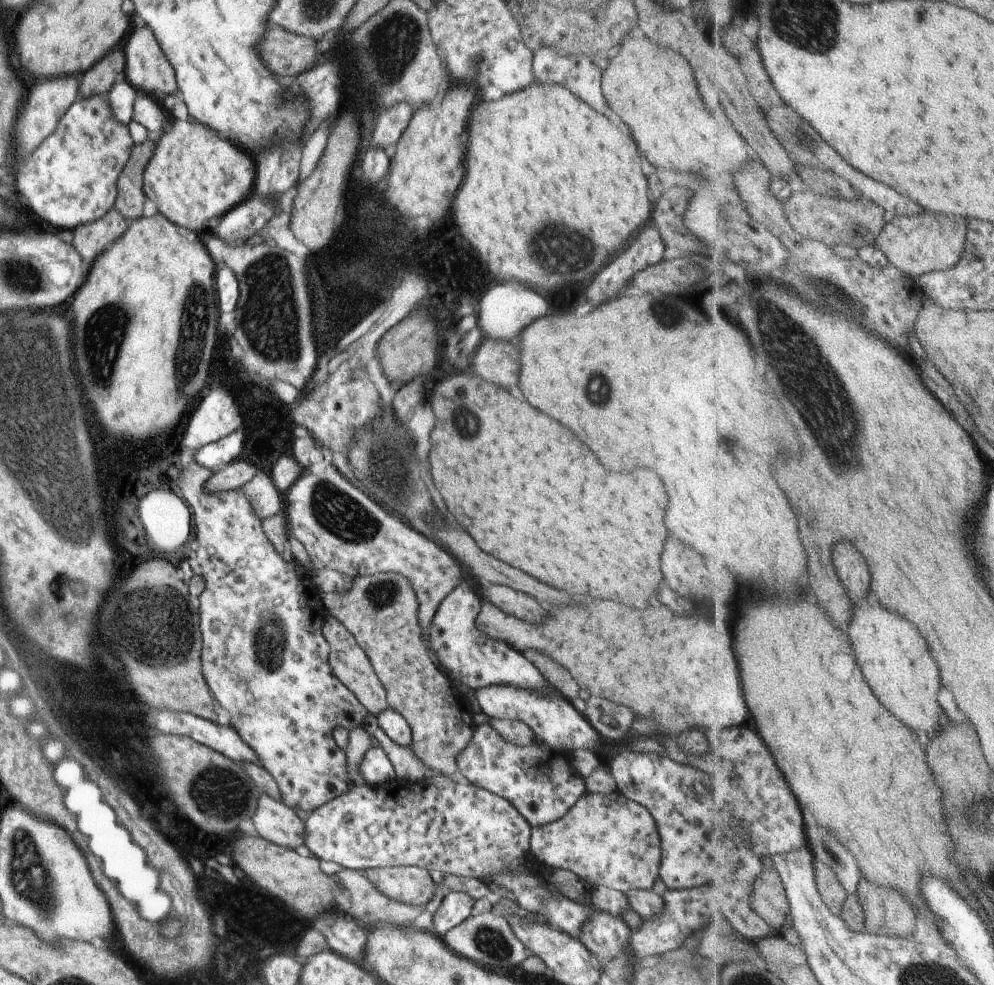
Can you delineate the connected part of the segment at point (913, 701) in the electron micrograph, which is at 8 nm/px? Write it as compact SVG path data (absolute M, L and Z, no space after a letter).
M882 604L870 608L856 606L850 632L856 652L860 652L860 664L864 664L868 680L872 680L872 688L876 688L876 694L896 712L896 718L906 722L914 732L926 730L930 738L950 725L950 718L938 698L942 690L940 666L932 656L928 640L914 622Z

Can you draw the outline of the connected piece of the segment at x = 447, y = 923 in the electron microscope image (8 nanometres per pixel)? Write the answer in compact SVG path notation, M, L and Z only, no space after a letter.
M447 890L440 908L436 910L432 933L442 938L449 930L456 928L471 915L475 900L465 892Z

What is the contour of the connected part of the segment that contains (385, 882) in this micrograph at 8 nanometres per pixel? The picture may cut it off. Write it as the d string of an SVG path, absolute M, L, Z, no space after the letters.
M401 866L364 872L380 892L410 906L425 907L435 895L436 884L425 868Z

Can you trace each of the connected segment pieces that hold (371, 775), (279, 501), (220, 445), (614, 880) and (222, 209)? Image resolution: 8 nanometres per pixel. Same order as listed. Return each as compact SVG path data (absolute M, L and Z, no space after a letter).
M380 745L371 746L366 751L360 762L360 774L369 785L384 784L398 778L391 760Z
M259 468L255 477L242 487L242 492L252 504L254 512L258 512L258 518L262 518L262 521L284 510L284 495L274 486L271 475L267 475Z
M241 429L231 432L224 436L224 438L208 443L200 450L197 450L195 460L204 468L219 471L225 465L238 460L242 450L244 450L244 433L242 433Z
M620 792L585 793L560 820L531 828L530 846L534 860L546 868L565 868L590 886L620 890L642 920L652 920L664 910L664 900L652 891L661 863L656 822L644 806Z
M171 119L171 125L172 130L164 132L156 143L156 150L145 168L144 194L149 201L156 204L158 210L168 220L179 226L181 231L190 236L199 236L207 230L209 222L222 218L236 205L239 205L242 198L250 192L252 182L254 182L254 164L244 152L240 152L226 138L222 138L214 130L210 130L192 119L188 121Z

